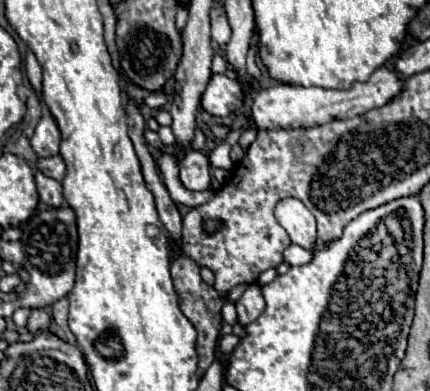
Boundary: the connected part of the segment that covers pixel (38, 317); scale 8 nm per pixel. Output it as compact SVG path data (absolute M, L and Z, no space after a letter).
M32 309L30 317L28 317L28 323L26 323L26 329L36 335L40 331L46 331L48 323L50 323L50 317L48 317L48 313L44 309Z

